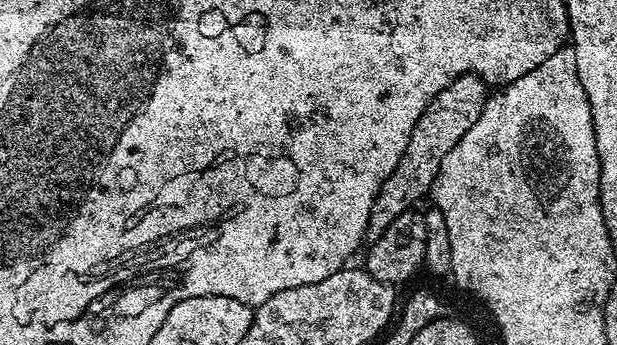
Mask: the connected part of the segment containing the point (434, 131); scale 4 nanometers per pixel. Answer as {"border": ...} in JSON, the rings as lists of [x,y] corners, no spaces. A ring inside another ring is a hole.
{"border":[[[458,76],[445,90],[441,90],[425,106],[421,118],[417,118],[417,126],[413,128],[409,146],[405,146],[401,162],[385,178],[381,190],[371,207],[367,236],[374,238],[382,234],[397,217],[412,211],[419,199],[426,197],[431,191],[433,182],[441,170],[441,162],[445,162],[445,154],[465,138],[465,133],[473,127],[473,122],[481,118],[481,110],[489,95],[488,85],[483,83],[480,76]]]}

